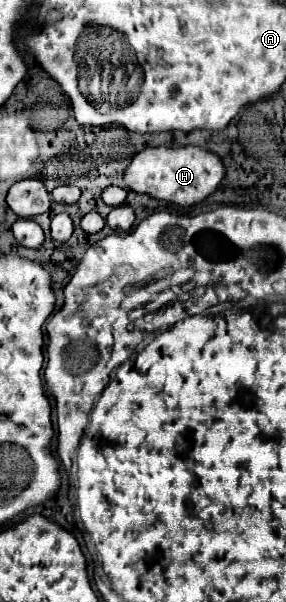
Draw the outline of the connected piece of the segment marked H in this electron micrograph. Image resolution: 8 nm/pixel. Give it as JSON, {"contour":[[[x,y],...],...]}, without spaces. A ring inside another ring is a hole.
{"contour":[[[183,146],[183,148],[145,148],[139,152],[129,168],[125,170],[125,182],[131,190],[149,194],[159,200],[175,202],[177,206],[191,206],[195,202],[205,200],[213,194],[221,180],[225,168],[219,156],[197,148],[197,146]]]}

